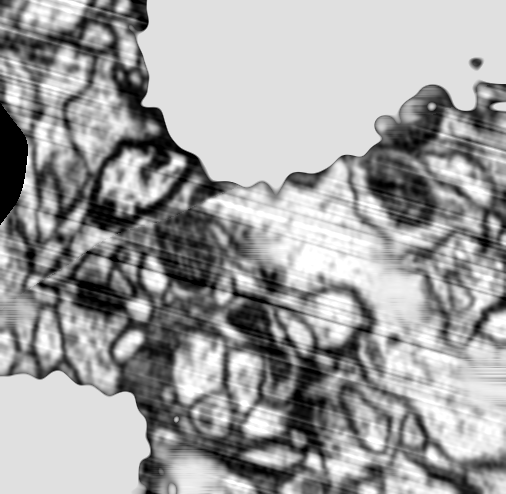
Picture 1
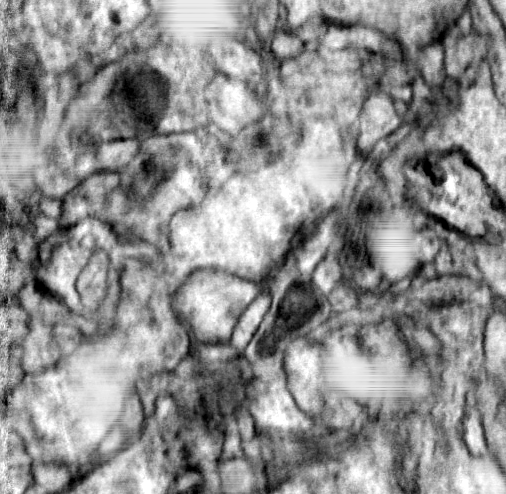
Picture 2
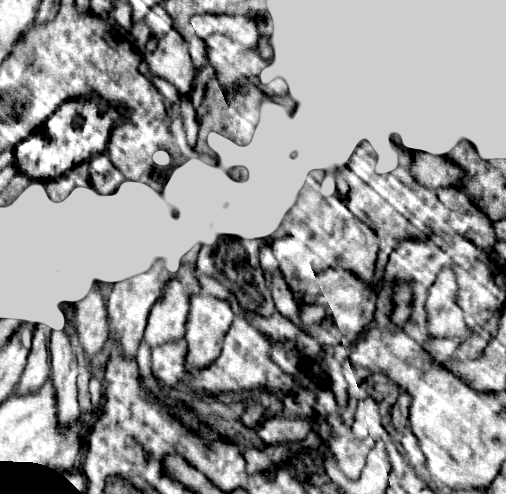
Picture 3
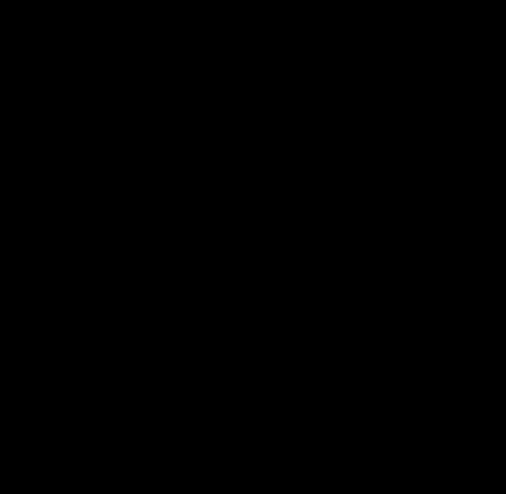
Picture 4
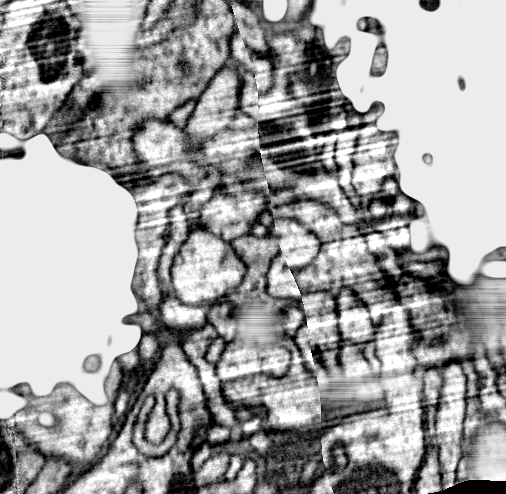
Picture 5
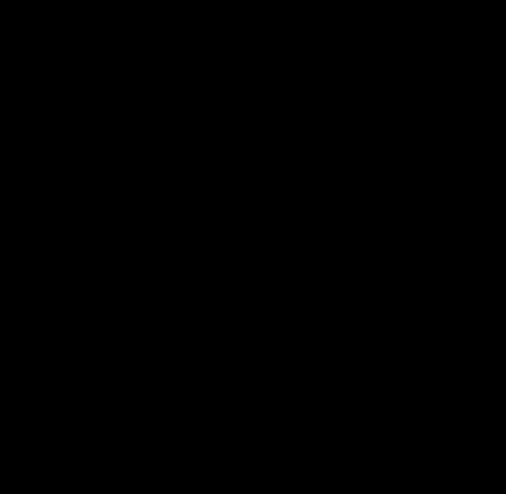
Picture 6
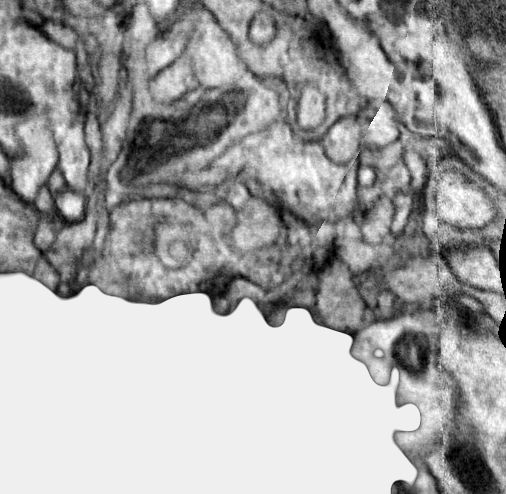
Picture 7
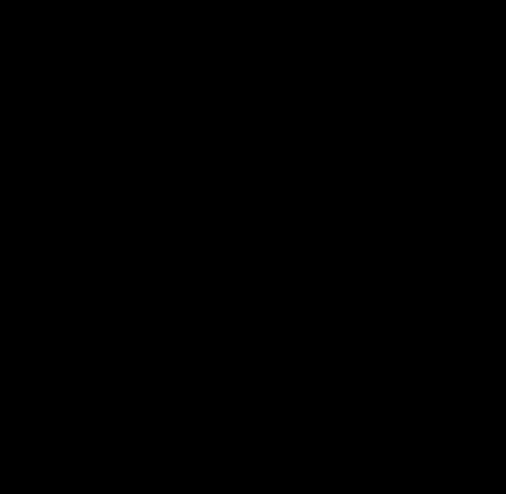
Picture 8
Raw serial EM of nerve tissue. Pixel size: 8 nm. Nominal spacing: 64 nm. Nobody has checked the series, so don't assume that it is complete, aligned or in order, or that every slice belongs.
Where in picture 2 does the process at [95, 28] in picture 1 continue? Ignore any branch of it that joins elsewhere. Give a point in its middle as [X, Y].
[472, 48]

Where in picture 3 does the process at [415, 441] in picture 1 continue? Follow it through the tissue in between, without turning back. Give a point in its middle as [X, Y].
[399, 410]

